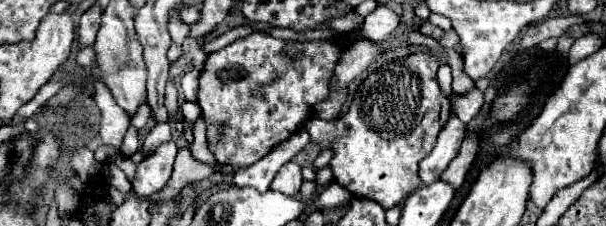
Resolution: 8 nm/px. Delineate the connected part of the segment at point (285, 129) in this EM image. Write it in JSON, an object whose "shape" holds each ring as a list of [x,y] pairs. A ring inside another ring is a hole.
{"shape":[[[253,32],[245,38],[235,40],[233,44],[213,52],[207,56],[205,66],[199,76],[199,96],[197,102],[203,110],[203,118],[207,124],[207,142],[211,138],[219,136],[219,126],[223,124],[223,138],[211,146],[209,150],[213,152],[217,162],[231,164],[233,168],[243,168],[247,164],[257,162],[259,158],[267,156],[271,148],[275,148],[279,142],[287,140],[291,134],[299,130],[299,126],[311,116],[311,106],[325,100],[329,96],[329,76],[339,58],[339,42],[289,42],[285,44],[283,40],[277,40],[273,36]],[[283,50],[289,56],[299,56],[297,60],[289,60],[283,56]],[[273,76],[279,76],[277,80],[271,80]]]}

